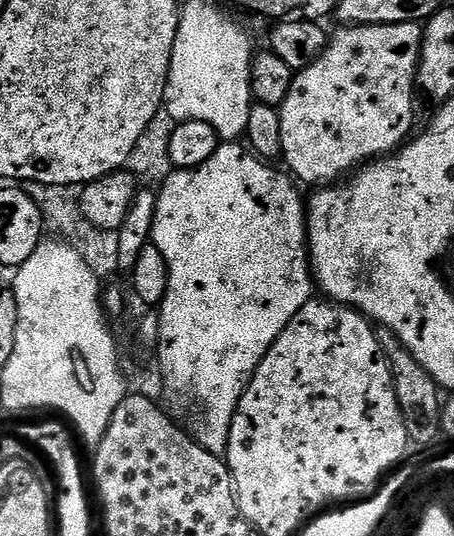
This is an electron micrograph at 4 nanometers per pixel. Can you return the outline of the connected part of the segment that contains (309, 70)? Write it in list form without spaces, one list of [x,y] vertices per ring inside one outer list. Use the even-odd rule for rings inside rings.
[[[398,23],[360,27],[343,25],[338,29],[340,31],[330,32],[327,48],[313,65],[294,72],[289,95],[277,108],[281,159],[287,162],[286,170],[300,184],[334,184],[350,176],[360,165],[398,151],[408,142],[411,126],[415,123],[415,75],[419,72],[419,56],[423,53],[423,27],[418,23]]]

